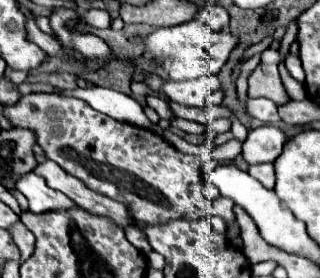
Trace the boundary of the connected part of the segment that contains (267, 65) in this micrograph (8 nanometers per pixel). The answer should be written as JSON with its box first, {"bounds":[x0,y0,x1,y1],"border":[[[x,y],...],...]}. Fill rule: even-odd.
{"bounds":[248,49,290,105],"border":[[[266,49],[262,53],[262,61],[260,65],[252,71],[250,79],[248,79],[248,97],[268,97],[278,105],[284,105],[290,101],[280,73],[278,73],[278,65],[284,61],[284,55],[278,53],[278,49]]]}

